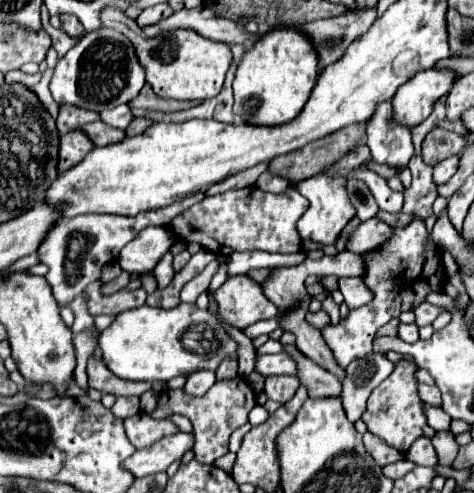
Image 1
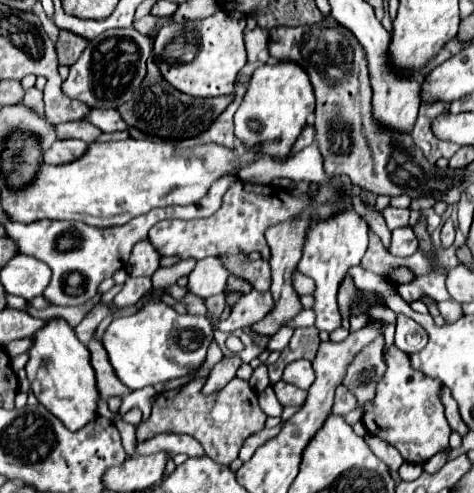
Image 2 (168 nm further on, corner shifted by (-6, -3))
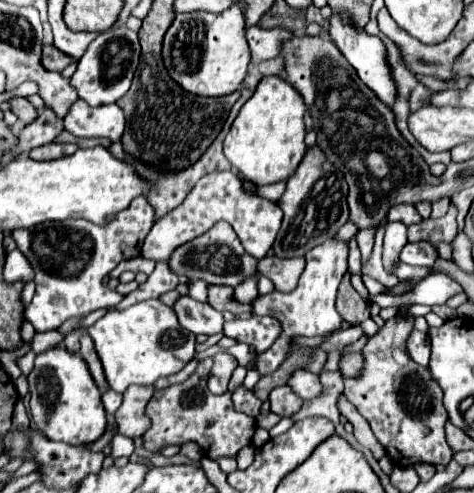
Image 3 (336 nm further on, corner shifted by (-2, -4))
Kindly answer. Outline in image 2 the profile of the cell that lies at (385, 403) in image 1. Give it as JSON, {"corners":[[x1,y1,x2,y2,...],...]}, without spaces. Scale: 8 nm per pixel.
{"corners":[[397,346,387,348,383,358,387,370,375,386,375,398,365,406,363,424,371,436,377,436,387,444,395,446,405,462,423,464,435,454,449,448,451,428,445,420,443,404,439,398,443,384,415,370,409,362,409,356]]}

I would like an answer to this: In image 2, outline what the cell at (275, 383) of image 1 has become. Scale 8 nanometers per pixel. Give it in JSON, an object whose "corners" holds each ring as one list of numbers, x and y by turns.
{"corners":[[279,380,275,386,273,386,275,394,277,394,277,400,283,404,283,406,303,406,305,398,307,398,307,392,295,388,293,384,287,384,283,380]]}

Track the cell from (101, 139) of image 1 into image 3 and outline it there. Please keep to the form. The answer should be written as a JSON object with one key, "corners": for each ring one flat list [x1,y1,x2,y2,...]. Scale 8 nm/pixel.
{"corners":[[43,109,39,119,35,119,35,123,31,125,25,125,19,133,19,147,17,151,19,153,27,153,35,147,41,147,41,145,47,145,47,143,53,143,55,137,63,131,63,121,55,117,53,111,49,109]]}

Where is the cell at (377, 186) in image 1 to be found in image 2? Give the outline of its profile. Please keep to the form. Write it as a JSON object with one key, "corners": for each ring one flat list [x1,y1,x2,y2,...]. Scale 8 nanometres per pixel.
{"corners":[[387,206,383,210,383,218,385,218,385,224,387,224,389,230,409,226,409,210,407,208,391,208,391,206]]}

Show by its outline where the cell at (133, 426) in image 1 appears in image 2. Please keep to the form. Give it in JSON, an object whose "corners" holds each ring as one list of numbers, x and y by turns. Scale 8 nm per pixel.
{"corners":[[163,434,147,442,137,442,137,454,155,454,155,452,167,452,171,458,175,454,187,454,191,458,205,456,197,440,191,436,183,436,183,434]]}

